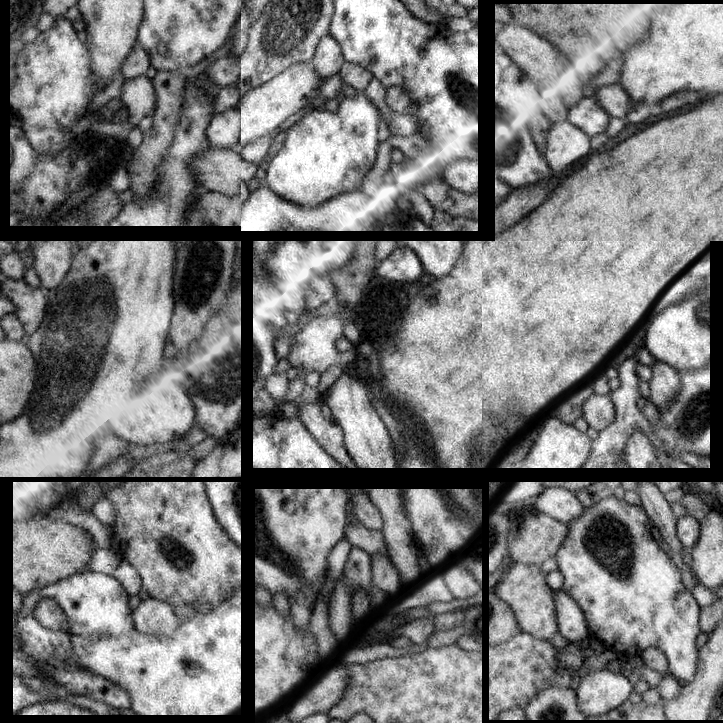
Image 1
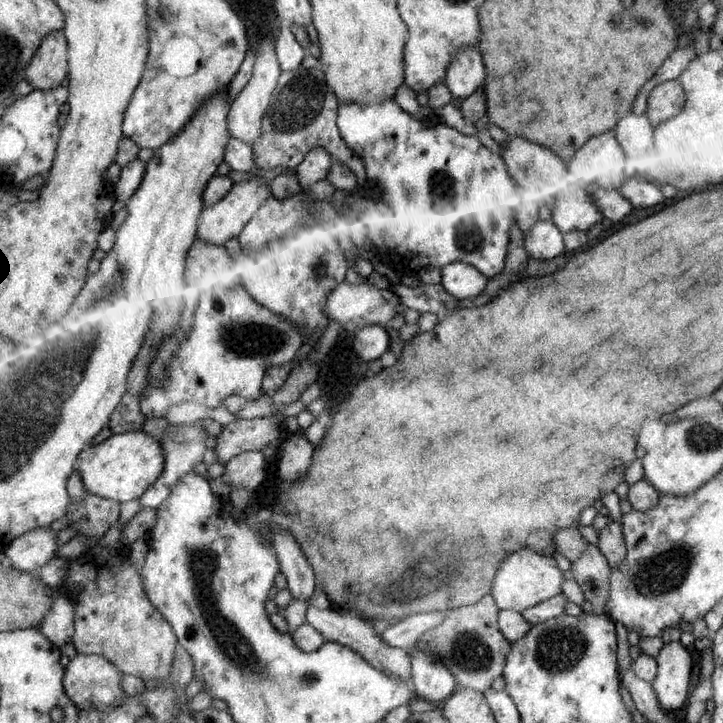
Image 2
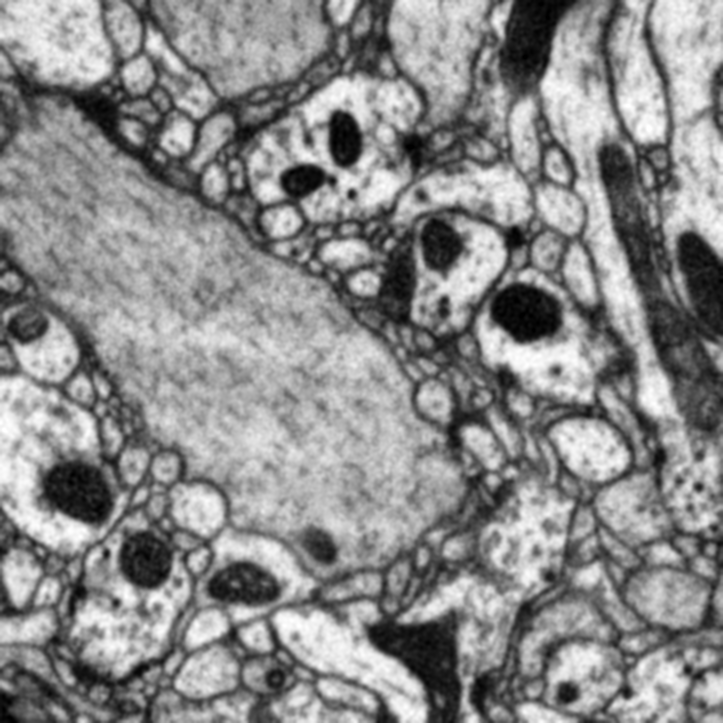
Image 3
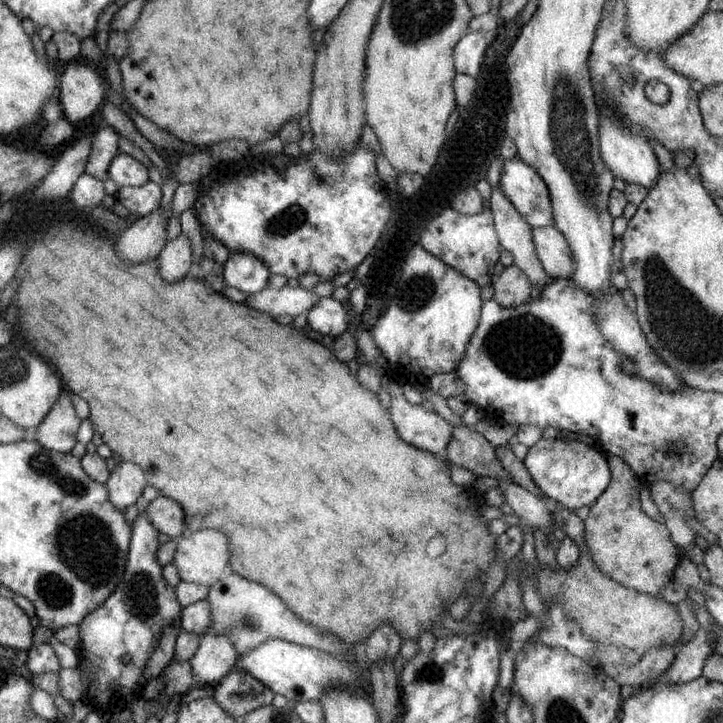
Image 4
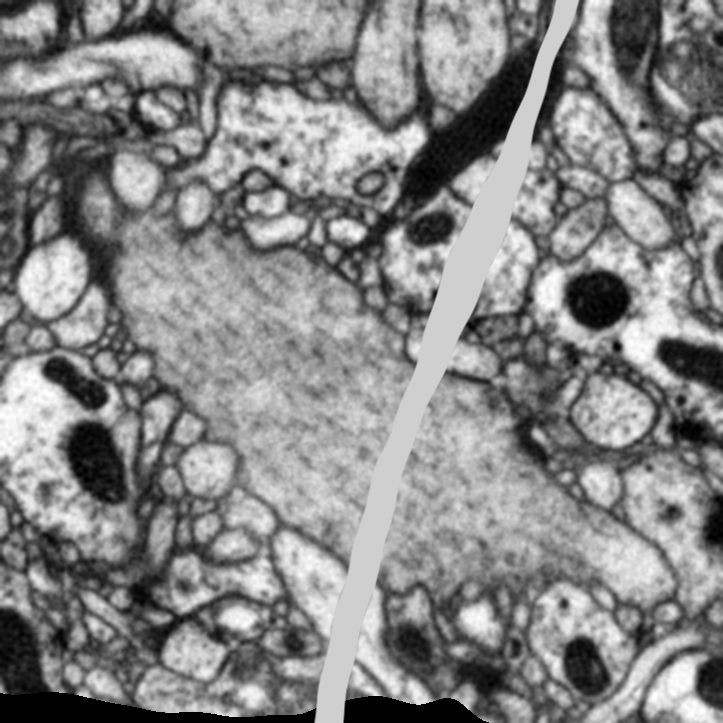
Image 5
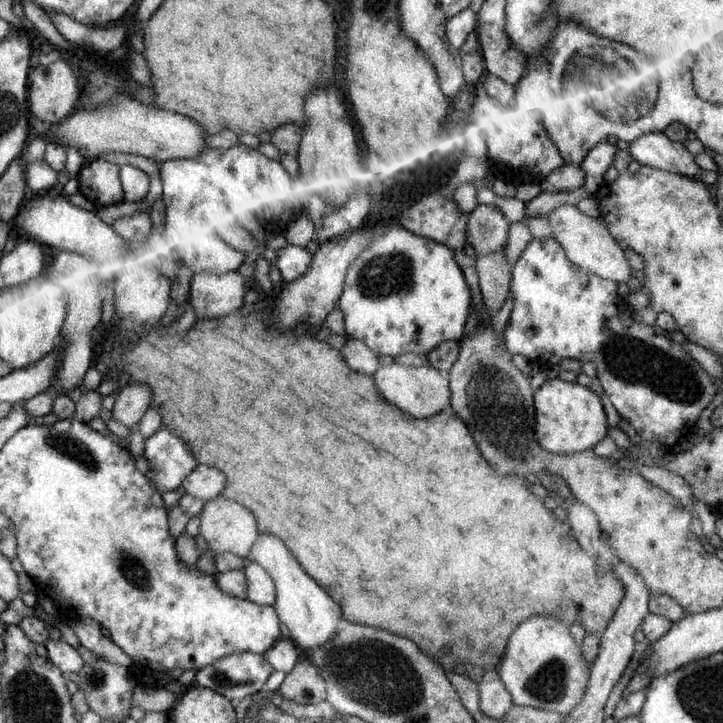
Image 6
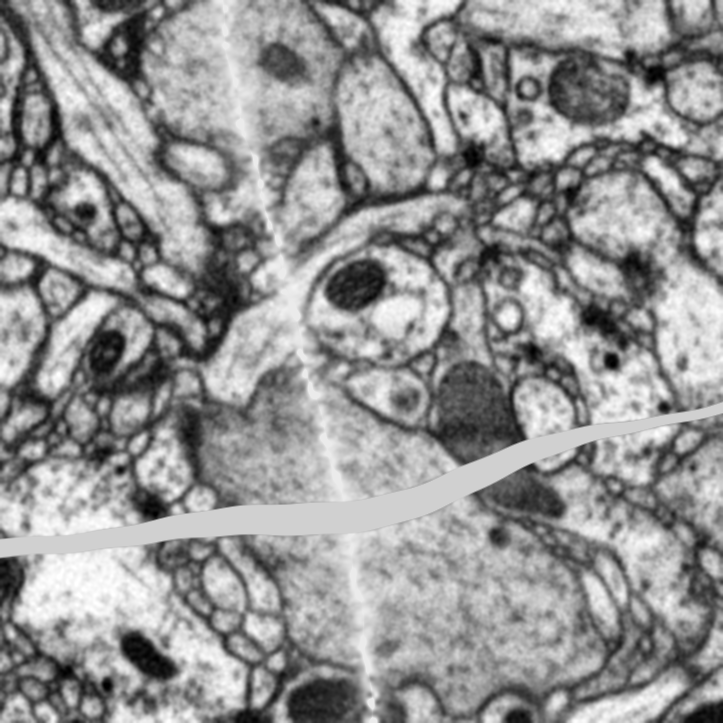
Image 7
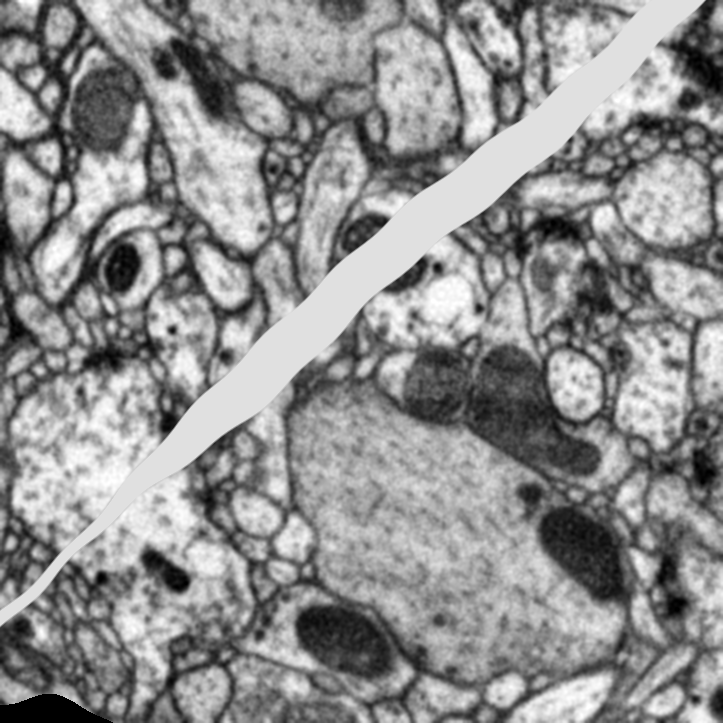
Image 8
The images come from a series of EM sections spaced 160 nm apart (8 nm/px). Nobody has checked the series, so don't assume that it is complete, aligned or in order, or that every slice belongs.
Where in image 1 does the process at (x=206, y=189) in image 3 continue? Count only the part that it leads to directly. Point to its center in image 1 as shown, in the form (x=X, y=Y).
(x=564, y=145)

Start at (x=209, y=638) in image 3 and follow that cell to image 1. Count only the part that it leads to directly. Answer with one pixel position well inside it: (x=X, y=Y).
(x=570, y=623)

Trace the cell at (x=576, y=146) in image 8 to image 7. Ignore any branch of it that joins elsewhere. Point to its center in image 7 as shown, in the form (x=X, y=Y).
(x=491, y=56)

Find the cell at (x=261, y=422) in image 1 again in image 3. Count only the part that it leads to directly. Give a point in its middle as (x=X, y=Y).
(x=428, y=665)

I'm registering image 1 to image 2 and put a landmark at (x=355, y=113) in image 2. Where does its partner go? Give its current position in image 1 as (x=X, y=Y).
(x=357, y=16)

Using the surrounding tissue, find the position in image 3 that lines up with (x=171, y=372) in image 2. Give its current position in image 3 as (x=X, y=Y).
(x=567, y=357)

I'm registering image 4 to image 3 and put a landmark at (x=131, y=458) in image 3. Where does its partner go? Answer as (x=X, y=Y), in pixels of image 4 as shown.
(x=117, y=512)

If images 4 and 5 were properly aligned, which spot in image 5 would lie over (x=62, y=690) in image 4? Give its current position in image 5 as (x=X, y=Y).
(x=49, y=596)

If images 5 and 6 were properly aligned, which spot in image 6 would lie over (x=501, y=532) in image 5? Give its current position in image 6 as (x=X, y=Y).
(x=474, y=559)

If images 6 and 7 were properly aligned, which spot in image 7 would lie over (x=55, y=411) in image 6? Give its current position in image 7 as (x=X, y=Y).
(x=36, y=450)

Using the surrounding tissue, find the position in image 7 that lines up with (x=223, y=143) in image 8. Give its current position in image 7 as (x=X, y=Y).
(x=198, y=215)

